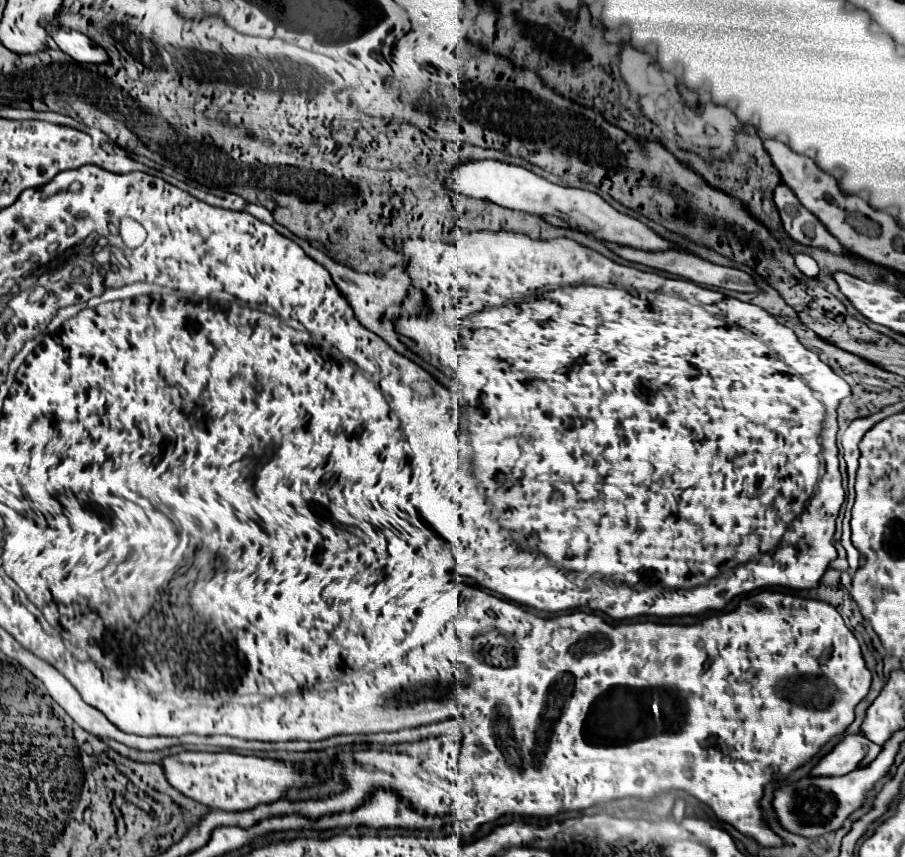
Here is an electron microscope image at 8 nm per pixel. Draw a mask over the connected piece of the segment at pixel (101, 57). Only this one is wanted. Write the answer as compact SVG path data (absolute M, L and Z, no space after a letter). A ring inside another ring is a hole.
M54 30L52 32L54 42L60 46L62 52L72 56L76 62L86 64L106 64L110 58L102 46L92 42L86 34L76 30Z

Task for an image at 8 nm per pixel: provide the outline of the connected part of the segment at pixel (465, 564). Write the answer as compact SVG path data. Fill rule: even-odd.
M456 232L456 240L450 242L450 244L436 244L436 242L430 242L430 240L408 240L408 242L392 242L392 248L404 250L404 254L410 256L408 276L412 278L412 284L418 286L418 288L426 294L426 298L430 298L430 290L432 290L432 294L436 294L436 282L452 282L452 280L456 280L456 278L458 278L458 282L460 282L460 278L484 278L484 280L488 280L488 282L504 282L504 290L516 290L514 300L520 300L520 302L508 302L508 304L504 304L504 306L500 306L500 308L496 308L496 306L484 308L484 310L472 314L472 316L468 318L468 322L464 322L464 324L458 324L456 318L452 318L452 314L450 314L448 310L440 310L438 306L436 306L436 310L432 310L430 316L420 316L420 318L404 318L404 316L402 316L402 318L396 320L396 330L398 330L400 334L412 338L420 348L428 350L432 356L438 356L440 362L442 362L444 366L450 366L450 368L456 372L456 378L458 378L460 388L462 388L462 396L464 396L470 404L476 406L476 410L474 410L472 416L470 416L470 440L472 440L472 448L474 448L474 476L476 476L476 480L480 482L480 486L484 488L486 498L488 498L488 500L492 502L492 506L502 514L502 518L498 518L498 522L492 520L492 518L490 518L488 522L472 522L472 516L468 516L468 518L466 518L466 516L458 516L458 518L456 518L456 520L458 520L458 528L456 528L456 538L452 540L452 552L454 552L454 558L456 558L456 574L476 580L482 588L492 590L493 593L508 601L522 604L522 606L532 606L532 608L544 608L542 612L562 612L562 610L572 610L572 608L582 608L582 606L586 606L586 608L590 608L590 610L600 610L600 612L608 614L608 616L614 618L614 620L626 620L626 618L638 618L638 616L660 616L660 618L686 616L686 614L692 614L692 616L694 616L694 614L704 614L710 610L722 611L734 596L744 594L744 592L752 592L752 590L762 590L762 588L768 588L768 586L782 586L782 588L788 588L788 590L812 590L812 588L818 586L822 574L828 570L830 562L836 558L836 548L834 548L834 544L832 544L832 538L834 538L834 532L836 532L836 518L838 518L840 506L842 506L842 502L844 502L842 478L840 478L840 472L838 472L838 448L836 448L838 422L836 422L836 408L838 408L838 404L840 404L842 398L850 396L850 386L848 386L838 374L834 374L832 368L830 368L828 364L824 364L824 362L818 358L818 354L806 350L806 348L798 342L796 334L794 334L790 328L778 324L766 310L760 310L758 306L740 302L740 300L736 300L736 298L728 298L728 296L724 296L724 294L720 294L720 292L712 292L712 290L700 288L698 284L688 282L688 280L682 280L682 278L666 278L666 276L658 276L658 274L654 274L654 272L642 272L642 270L638 270L638 268L618 264L618 262L614 262L614 260L610 260L610 258L604 258L602 254L598 254L598 252L586 248L586 246L580 246L580 244L574 242L574 240L540 242L540 240L528 238L526 234L504 234L504 232L500 232L500 234L496 234L496 232L476 232L476 234L468 234L468 232ZM544 286L564 286L564 288L556 288L556 290L552 290L552 292L544 292L544 290L540 290L540 288L544 288ZM424 318L428 320L428 328L416 328L416 322L424 322ZM778 356L780 356L788 366L786 366L784 362L780 362ZM792 368L796 368L796 372L804 374L802 380L804 380L806 384L808 384L808 376L810 376L810 378L816 378L816 382L818 382L818 386L820 386L820 390L816 390L816 392L822 392L822 388L824 388L824 406L822 406L820 400L816 400L816 396L812 394L812 390L808 390L808 386L804 386L804 382L800 382L800 378L796 376L796 372L794 372ZM820 444L822 444L822 458L824 458L824 464L826 464L826 474L824 474L824 476L820 478L820 482L818 482L818 470L820 470L820 456L818 456L818 452L820 452ZM588 446L590 446L590 450L594 448L594 452L600 452L600 454L596 454L596 458L592 458L592 454L588 454ZM780 494L782 494L784 516L782 516L780 510L774 510L774 504L776 504L776 506L780 504ZM794 518L798 518L796 522L802 524L802 526L794 526L794 524L792 524ZM790 524L792 524L794 532L798 534L798 542L796 542L796 544L786 544L786 546L780 546L780 548L778 548L778 544L780 544L784 535L784 530L786 530ZM502 526L506 526L508 530L520 528L520 538L522 538L522 534L524 534L524 538L530 538L530 542L532 542L534 546L538 546L538 548L542 550L542 554L540 554L534 546L530 546L528 540L518 540L516 534L508 534L508 530L502 528ZM604 576L616 576L620 582L612 582L610 578L604 578Z

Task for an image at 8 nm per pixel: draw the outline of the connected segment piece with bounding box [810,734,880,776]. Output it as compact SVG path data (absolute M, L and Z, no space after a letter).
M862 734L844 736L830 754L826 754L810 772L810 776L844 776L856 768L868 766L880 752L880 746L868 742Z

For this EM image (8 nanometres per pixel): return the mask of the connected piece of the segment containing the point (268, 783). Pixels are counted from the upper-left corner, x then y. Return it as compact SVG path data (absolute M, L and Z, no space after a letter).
M178 752L166 756L160 762L164 776L172 788L182 792L184 796L218 810L248 810L258 804L270 804L284 796L284 792L292 786L314 784L316 778L310 774L294 772L294 768L286 762L262 760L256 756L240 756L232 752Z

